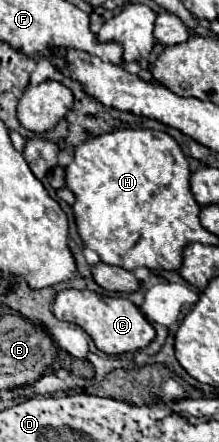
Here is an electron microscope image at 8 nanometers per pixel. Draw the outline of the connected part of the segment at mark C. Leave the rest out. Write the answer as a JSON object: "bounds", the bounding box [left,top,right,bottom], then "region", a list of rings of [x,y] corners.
{"bounds":[52,290,156,354],"region":[[[62,290],[52,304],[52,312],[58,320],[66,320],[70,324],[78,324],[80,328],[84,328],[94,340],[96,348],[106,354],[122,354],[122,352],[134,352],[146,348],[156,336],[156,330],[140,312],[140,308],[122,296],[106,296],[88,290],[84,292]]]}

